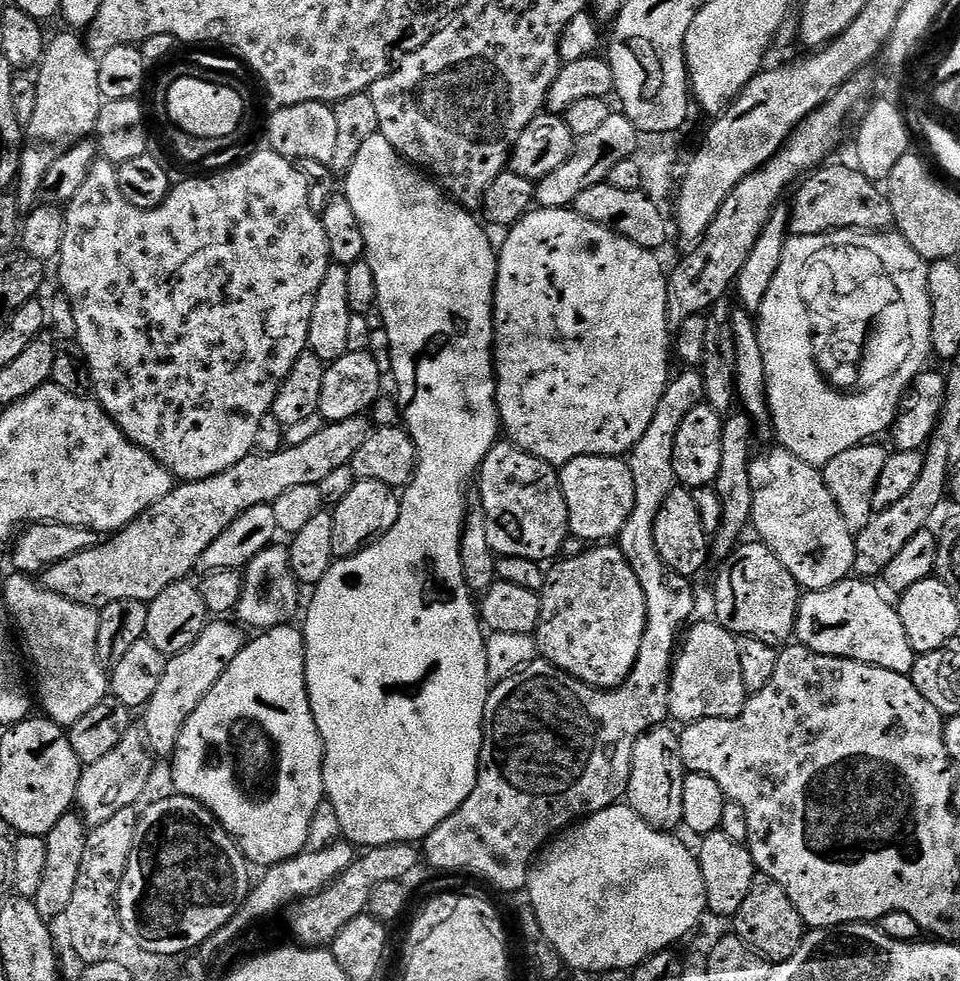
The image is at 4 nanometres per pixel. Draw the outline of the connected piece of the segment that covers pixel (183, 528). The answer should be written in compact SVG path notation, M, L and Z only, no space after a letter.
M367 415L351 416L339 422L329 423L318 430L309 441L292 447L281 447L281 452L272 452L269 456L253 454L247 456L238 466L230 466L230 470L222 470L222 474L180 482L173 487L166 498L153 504L148 511L143 512L136 521L128 524L123 530L109 535L105 542L97 542L94 547L82 550L70 558L62 558L62 562L54 562L42 574L42 583L46 590L54 594L62 594L62 598L70 598L70 602L78 602L82 606L90 606L101 610L112 602L123 600L140 600L151 602L166 590L166 586L176 584L180 580L188 580L191 572L197 571L202 554L206 554L206 546L230 526L246 510L259 504L272 504L286 490L303 484L318 484L322 478L327 478L331 472L339 468L347 468L352 463L354 454L358 454L358 446L366 442L366 438L373 432L373 425Z

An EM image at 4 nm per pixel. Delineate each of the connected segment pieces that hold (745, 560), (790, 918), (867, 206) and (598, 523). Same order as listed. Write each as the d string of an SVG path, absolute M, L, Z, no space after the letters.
M759 542L743 544L741 543L732 555L723 561L724 569L716 576L715 623L727 628L737 638L741 636L758 638L758 642L766 642L771 648L779 649L793 639L802 589L790 574L790 570L786 570L786 566L778 562L778 558L767 546Z
M763 874L757 875L750 894L746 894L746 902L742 902L734 918L734 924L735 935L739 936L742 943L769 962L783 962L791 958L799 950L800 943L804 941L806 935L802 914L798 914L786 890L782 890L778 882Z
M831 164L803 177L802 183L795 189L796 197L790 201L789 233L792 236L820 236L823 232L850 228L880 234L891 229L894 221L887 195L881 189L879 192L873 180L863 176L855 167Z
M618 456L574 458L559 469L558 475L566 498L569 533L585 542L615 541L634 510L634 481L627 459Z

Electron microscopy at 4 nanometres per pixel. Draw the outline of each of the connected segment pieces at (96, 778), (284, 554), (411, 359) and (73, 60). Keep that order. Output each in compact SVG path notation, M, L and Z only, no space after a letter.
M129 730L102 758L99 762L87 765L81 771L78 790L76 791L76 804L79 815L84 817L84 823L88 826L95 826L102 822L107 822L109 818L114 818L118 810L133 807L136 799L148 788L148 783L152 780L152 760L153 753L148 751L147 743L139 731Z
M273 546L262 550L248 567L243 569L242 575L244 577L242 598L236 606L234 616L245 629L267 630L295 621L296 611L298 616L302 608L302 600L300 604L302 588L292 573L287 547Z
M377 134L362 142L362 150L358 150L343 184L343 195L347 196L350 206L354 206L354 214L358 214L358 222L364 235L365 257L370 270L374 270L376 308L384 319L388 352L392 355L392 376L396 379L394 400L402 409L403 427L416 447L416 473L412 475L412 481L406 485L400 496L398 522L394 522L388 533L369 548L363 548L353 556L337 559L332 569L314 585L313 592L316 593L309 604L307 601L306 611L303 613L306 686L310 710L324 743L324 795L327 803L332 803L332 812L344 831L343 839L353 846L371 850L387 844L423 841L443 820L459 810L466 798L470 798L480 769L480 751L484 745L484 711L490 691L484 645L486 632L462 570L460 538L464 529L464 515L468 512L468 483L471 480L473 483L474 477L479 473L480 463L497 444L502 432L500 411L496 405L494 363L494 301L498 252L495 247L492 249L492 244L484 233L485 225L479 219L476 221L472 217L475 215L469 209L460 207L455 200L449 198L439 183L433 182L423 171L417 170L403 156L399 156L384 136Z
M70 30L62 32L49 39L37 67L37 101L34 104L34 116L25 125L24 150L20 155L19 172L22 176L27 175L30 160L40 164L34 174L37 185L46 178L55 159L62 158L62 154L95 131L104 101L98 90L97 57L86 49L85 41L77 33Z

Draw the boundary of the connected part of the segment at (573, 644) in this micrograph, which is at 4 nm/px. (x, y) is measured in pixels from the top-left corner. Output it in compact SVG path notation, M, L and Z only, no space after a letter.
M592 546L582 554L556 563L551 565L552 569L547 569L544 588L538 593L540 617L534 633L537 653L558 670L594 689L621 688L638 662L642 634L648 621L646 594L642 590L642 582L638 582L638 574L630 570L630 562L616 546Z

